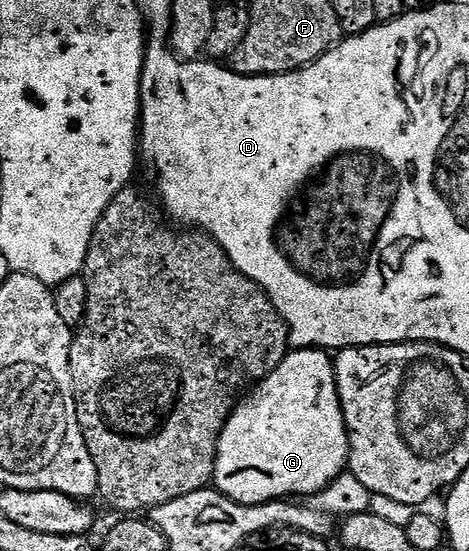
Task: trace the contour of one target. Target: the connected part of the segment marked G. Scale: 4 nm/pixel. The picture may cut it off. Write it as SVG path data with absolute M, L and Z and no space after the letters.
M301 347L289 350L288 355L278 365L278 369L274 369L274 373L270 373L263 381L255 384L237 402L236 406L232 408L232 415L226 421L226 425L222 429L220 440L218 441L212 483L215 490L219 491L221 495L226 496L227 499L233 499L235 503L241 503L249 507L250 505L258 505L259 503L270 503L273 499L312 496L316 491L326 489L336 478L345 474L347 466L348 430L346 429L346 421L344 420L342 405L338 397L338 389L336 388L336 364L333 356L319 347Z

